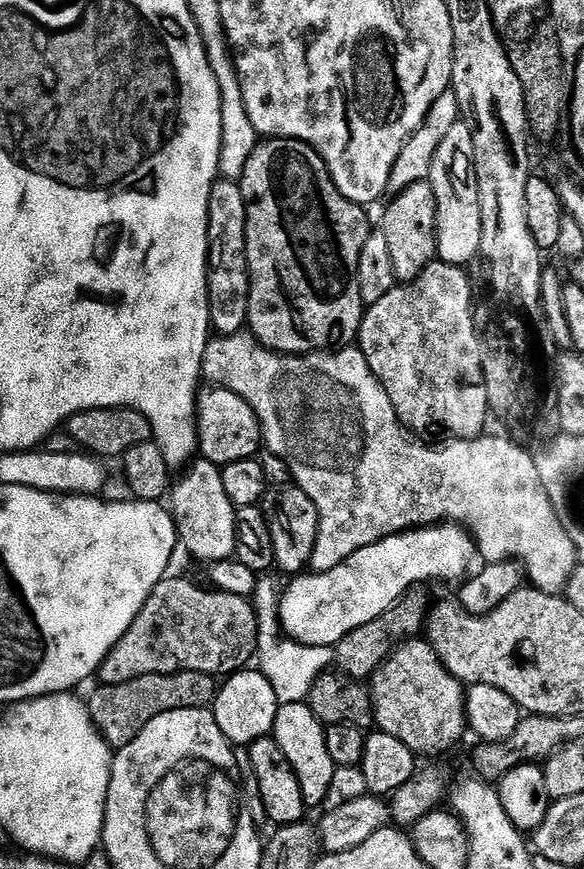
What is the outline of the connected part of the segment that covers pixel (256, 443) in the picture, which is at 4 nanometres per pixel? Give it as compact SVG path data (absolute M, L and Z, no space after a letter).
M215 386L201 387L196 398L196 447L203 459L217 466L250 460L257 455L256 451L261 451L263 442L264 432L260 428L260 420L246 402L246 398L234 394L234 390Z

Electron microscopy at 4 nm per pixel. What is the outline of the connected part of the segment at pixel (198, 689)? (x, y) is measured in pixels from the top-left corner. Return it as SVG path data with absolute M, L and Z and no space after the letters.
M175 672L169 676L143 676L134 678L134 682L125 684L110 684L97 687L92 697L87 697L86 707L92 723L100 731L113 749L125 748L139 735L151 720L174 710L190 710L191 708L208 708L216 699L218 680L215 675L207 672Z

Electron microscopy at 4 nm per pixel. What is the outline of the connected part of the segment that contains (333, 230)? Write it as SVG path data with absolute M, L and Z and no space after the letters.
M268 138L257 143L254 154L250 156L250 162L246 164L244 177L238 183L248 207L246 254L248 255L250 294L248 295L247 331L255 336L256 341L263 348L269 348L271 352L278 352L285 356L307 356L309 352L326 352L355 345L360 335L360 327L366 311L363 290L360 288L359 258L370 235L368 216L364 213L367 211L361 205L350 202L344 197L338 190L338 186L332 181L332 175L323 158L309 144L303 144L300 140Z

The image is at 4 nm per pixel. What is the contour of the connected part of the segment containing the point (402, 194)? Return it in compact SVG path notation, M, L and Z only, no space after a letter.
M428 180L397 191L392 205L384 212L382 232L390 246L390 258L397 281L413 280L425 266L437 259L435 194Z

